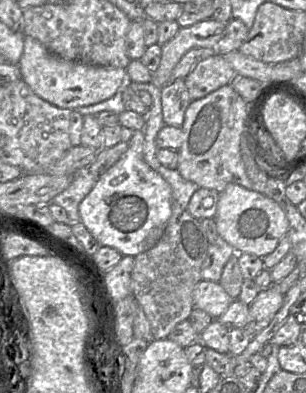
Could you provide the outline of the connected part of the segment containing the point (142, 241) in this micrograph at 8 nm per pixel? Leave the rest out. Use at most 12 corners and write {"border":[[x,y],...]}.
{"border":[[144,131],[79,205],[100,246],[150,249],[170,184],[144,160]]}

